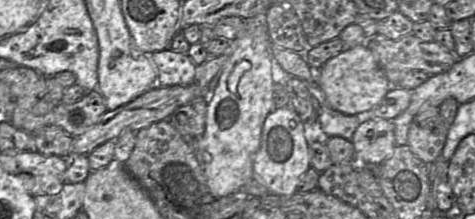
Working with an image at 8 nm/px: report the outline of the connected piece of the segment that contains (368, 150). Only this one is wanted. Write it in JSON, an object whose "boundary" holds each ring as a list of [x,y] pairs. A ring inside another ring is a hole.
{"boundary":[[[369,119],[361,122],[351,142],[355,160],[366,165],[380,165],[389,159],[396,147],[393,120]]]}

